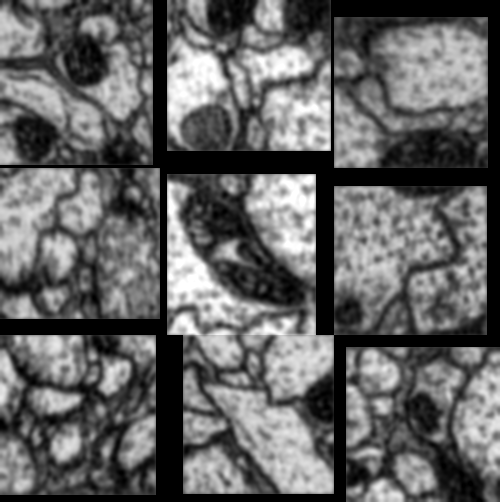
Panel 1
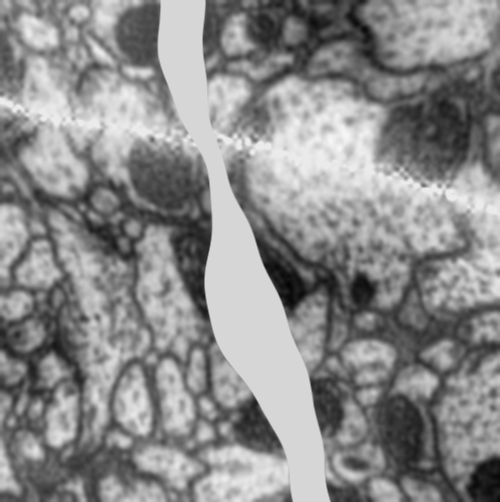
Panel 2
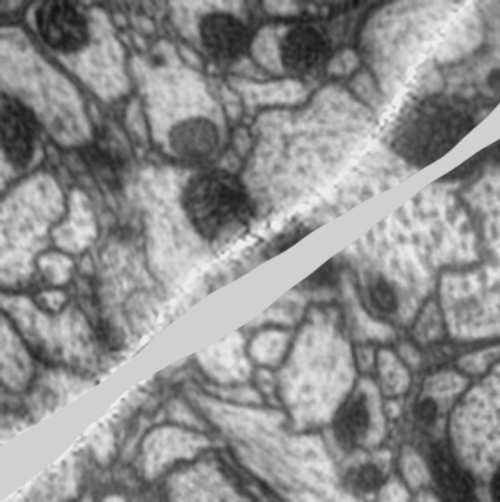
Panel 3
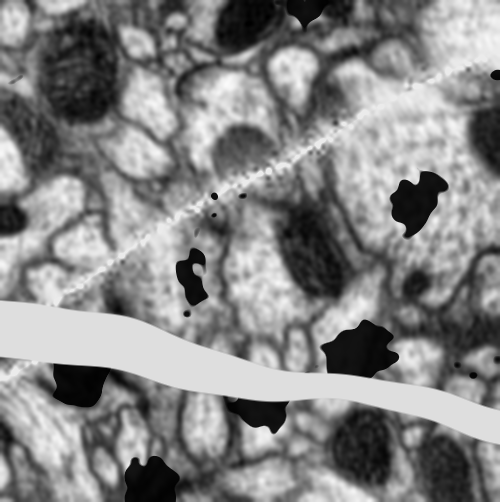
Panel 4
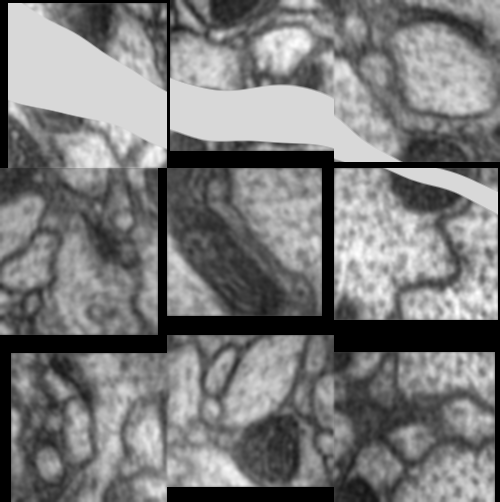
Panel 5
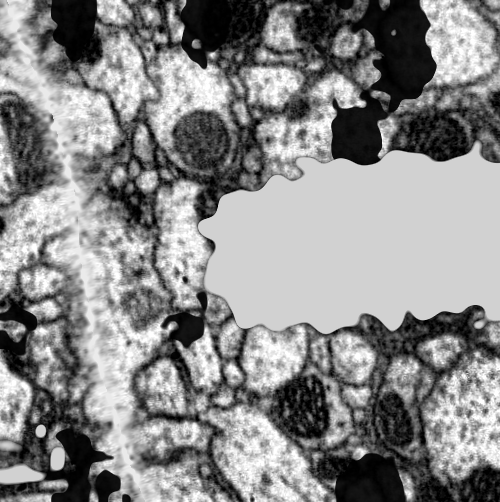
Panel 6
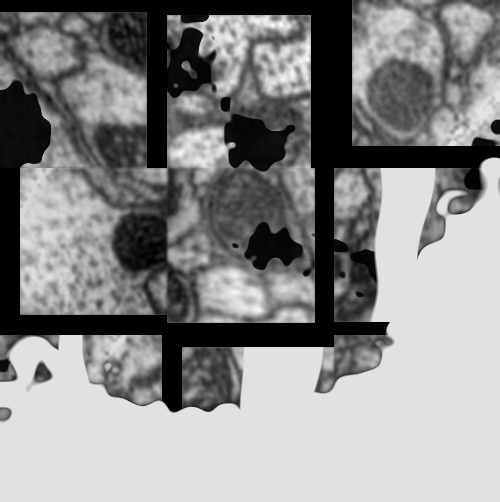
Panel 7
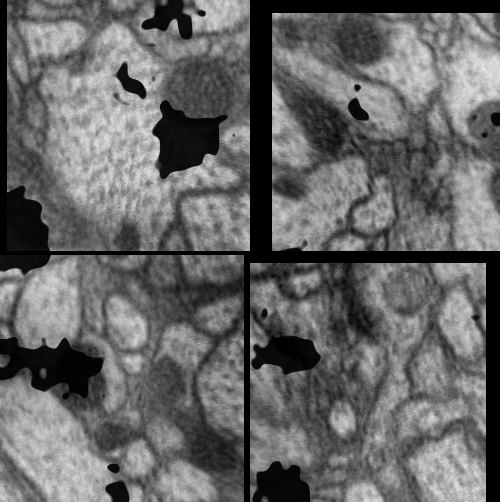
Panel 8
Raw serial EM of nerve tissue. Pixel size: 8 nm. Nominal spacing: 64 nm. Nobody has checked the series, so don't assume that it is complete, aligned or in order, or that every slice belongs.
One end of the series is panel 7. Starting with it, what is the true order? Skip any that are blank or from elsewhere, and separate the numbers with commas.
7, 4, 2, 5, 6, 8, 1, 3

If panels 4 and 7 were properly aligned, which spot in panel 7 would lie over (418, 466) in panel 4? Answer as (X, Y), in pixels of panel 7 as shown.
(208, 201)

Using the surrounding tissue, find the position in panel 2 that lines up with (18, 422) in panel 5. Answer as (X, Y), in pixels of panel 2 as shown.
(2, 414)

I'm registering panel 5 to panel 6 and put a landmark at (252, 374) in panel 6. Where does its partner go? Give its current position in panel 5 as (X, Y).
(228, 409)

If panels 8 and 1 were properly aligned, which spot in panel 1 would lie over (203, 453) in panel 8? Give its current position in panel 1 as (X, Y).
(461, 498)

